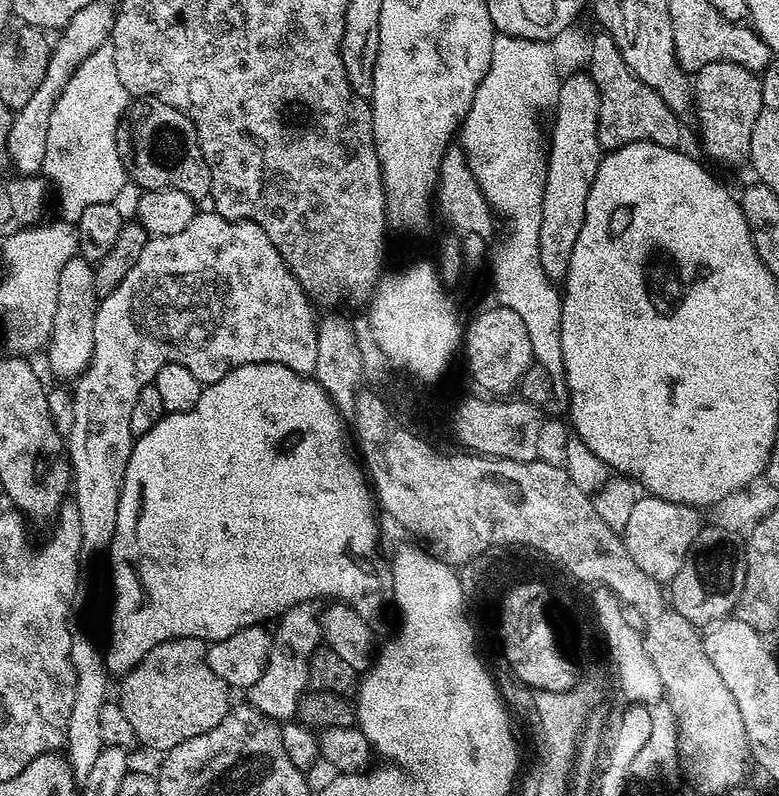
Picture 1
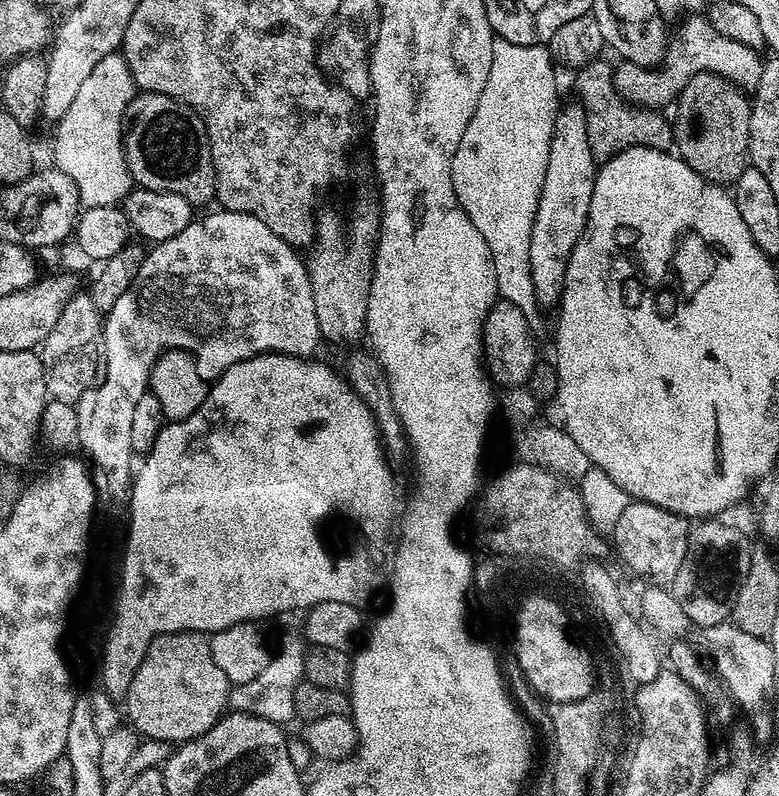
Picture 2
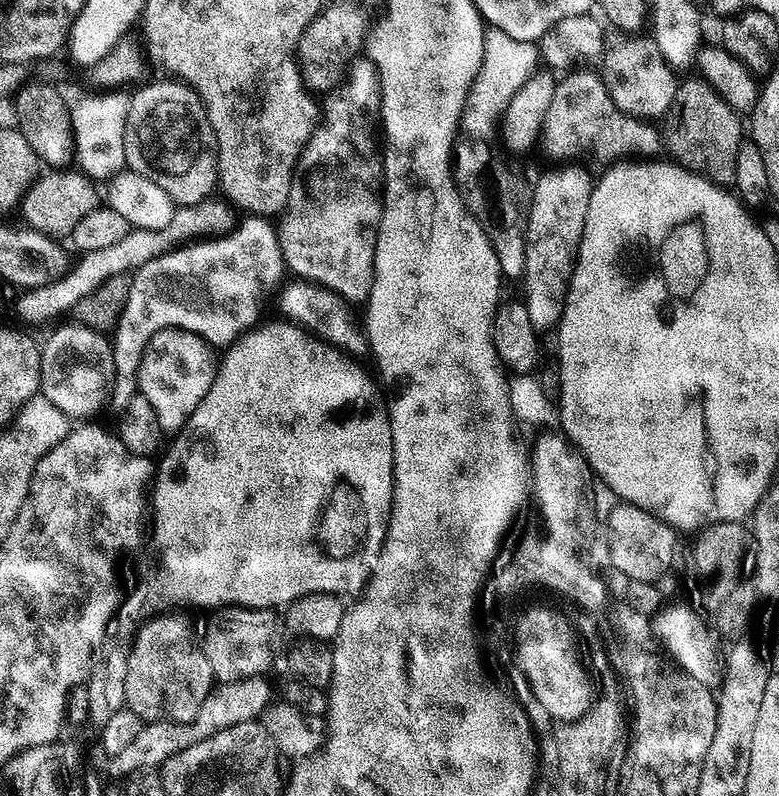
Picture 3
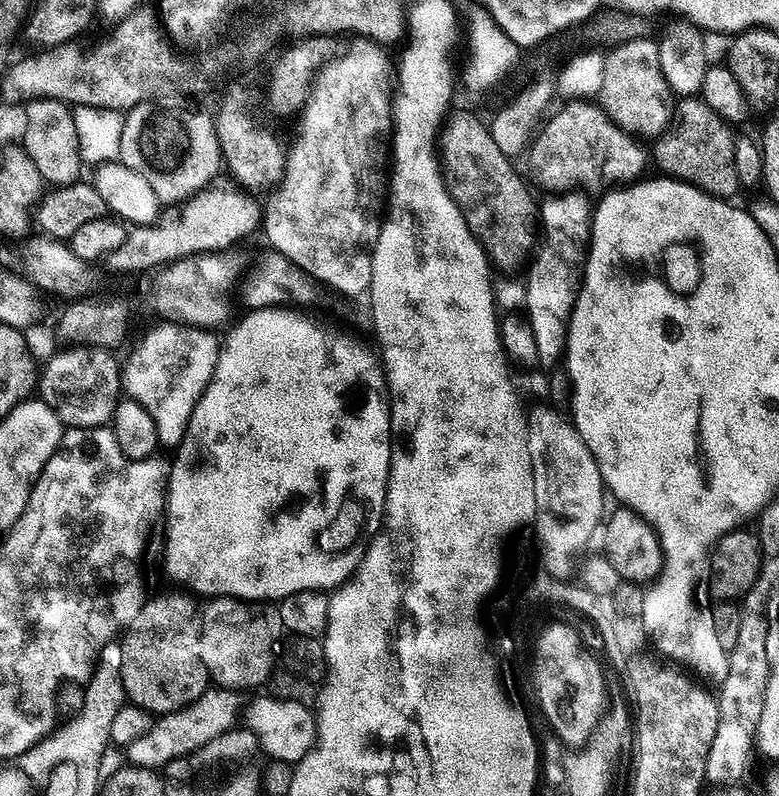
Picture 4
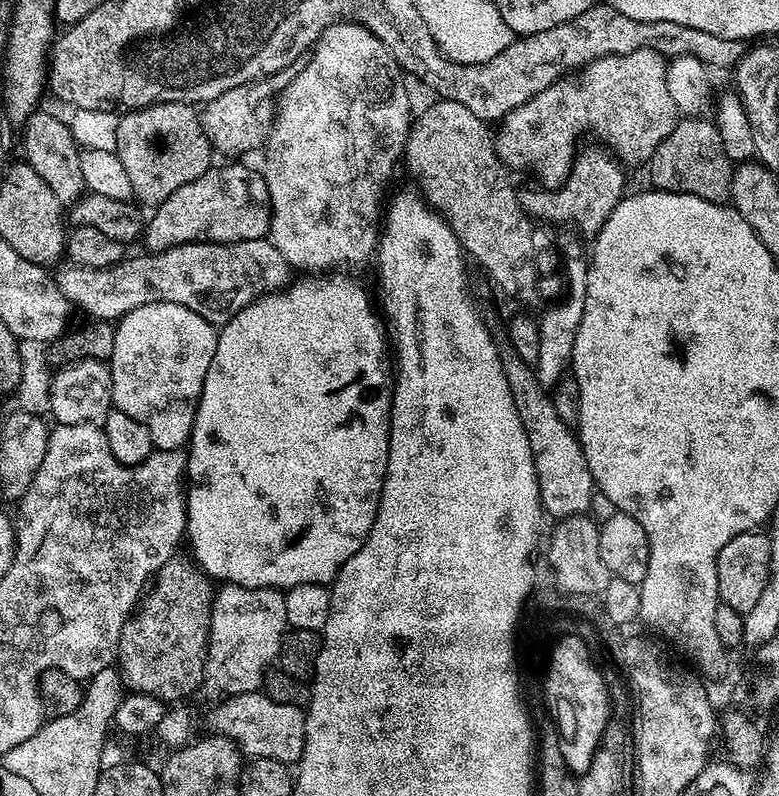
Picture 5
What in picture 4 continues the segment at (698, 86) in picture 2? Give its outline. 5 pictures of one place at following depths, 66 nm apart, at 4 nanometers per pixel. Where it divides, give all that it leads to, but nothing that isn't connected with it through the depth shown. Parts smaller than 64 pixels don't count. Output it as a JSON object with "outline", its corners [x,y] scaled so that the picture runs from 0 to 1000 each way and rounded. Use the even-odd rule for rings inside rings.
{"outline":[[[878,123],[866,132],[868,152],[841,177],[842,187],[836,187],[834,196],[854,222],[877,226],[920,249],[940,249],[953,236],[947,214],[942,214],[945,171],[937,163],[936,152],[923,146],[908,124],[899,124]]]}

